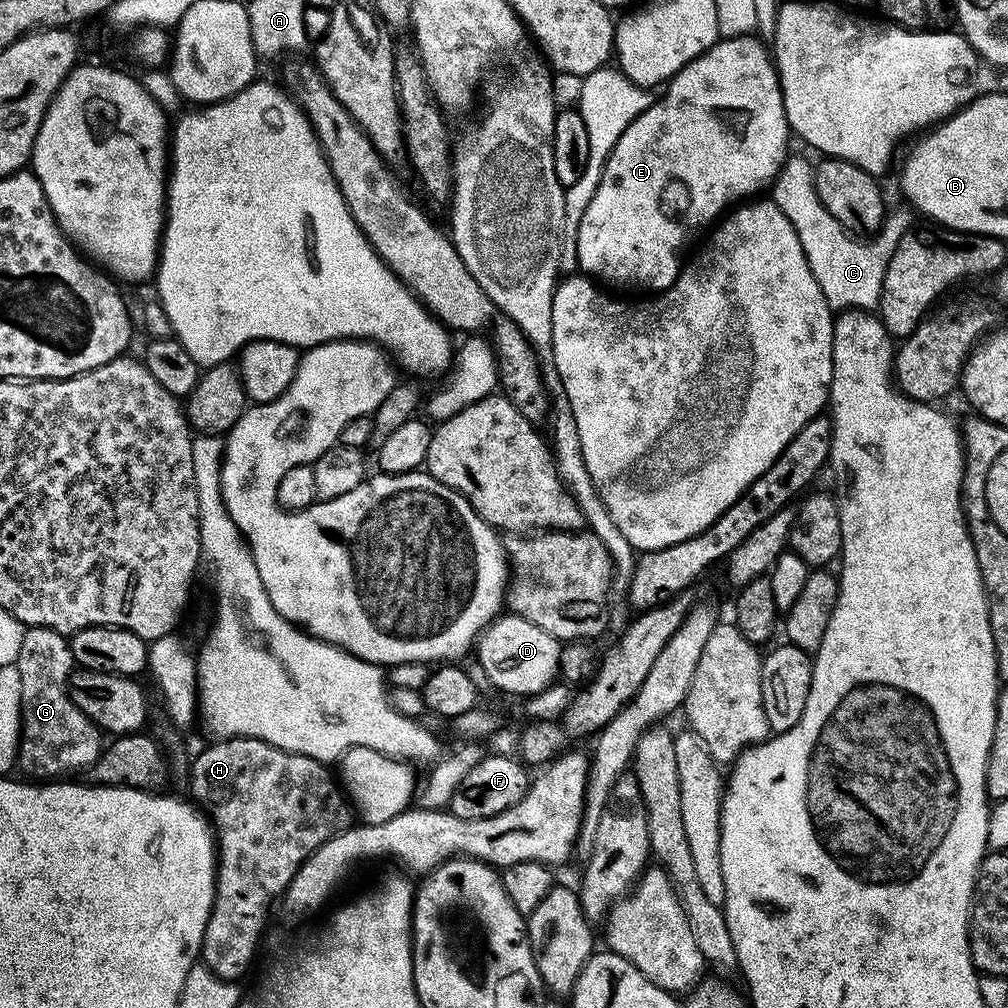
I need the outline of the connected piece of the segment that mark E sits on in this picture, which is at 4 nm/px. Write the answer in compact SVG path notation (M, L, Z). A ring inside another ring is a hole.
M755 35L717 40L713 48L705 50L703 56L694 58L678 75L667 81L664 90L664 97L661 100L657 99L642 114L638 114L638 118L630 122L625 132L618 138L617 144L610 150L609 158L602 170L601 181L598 182L598 188L594 191L589 206L586 207L577 234L577 262L581 273L597 281L605 280L606 283L613 284L616 288L645 288L648 291L645 293L648 294L665 292L679 278L681 267L686 260L684 251L695 242L696 235L707 224L715 225L733 206L760 194L755 194L755 192L760 192L763 188L764 191L771 189L772 181L780 173L780 167L790 155L790 149L788 149L790 129L784 109L784 95L780 89L780 77L776 74L776 65L769 49L764 41Z

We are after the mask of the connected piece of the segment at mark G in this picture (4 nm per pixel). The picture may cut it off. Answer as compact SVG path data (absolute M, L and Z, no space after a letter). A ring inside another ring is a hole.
M28 628L15 666L20 675L18 768L28 775L25 777L40 782L68 778L71 772L91 769L92 763L104 751L106 740L103 740L102 729L74 706L68 693L68 677L74 671L74 661L65 633L49 628Z

